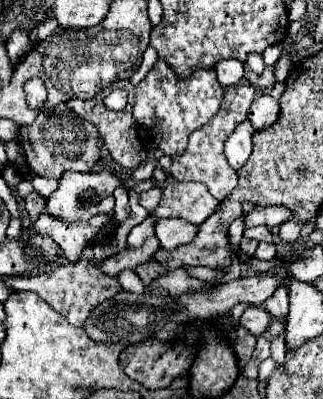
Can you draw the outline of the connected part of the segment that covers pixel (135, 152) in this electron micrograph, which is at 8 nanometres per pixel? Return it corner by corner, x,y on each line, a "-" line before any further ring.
109,87
104,91
96,94
94,98
88,99
88,101
82,101
82,99
70,99
66,105
72,113
76,113
80,119
84,121
90,121
96,129
98,129
98,135
100,139
104,141
108,153
112,155
112,159
124,167
124,169
136,169
138,165
142,165
146,159
148,159
148,153
146,153
146,147
142,143
142,139
138,137
138,131
136,131
136,121
132,117
132,105
134,101
128,99
128,105
124,111
110,111
104,107
104,97
106,97
112,89

